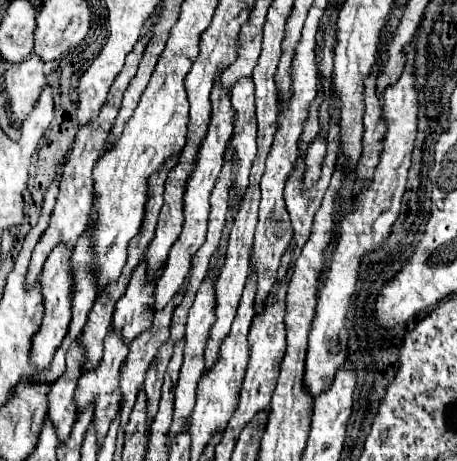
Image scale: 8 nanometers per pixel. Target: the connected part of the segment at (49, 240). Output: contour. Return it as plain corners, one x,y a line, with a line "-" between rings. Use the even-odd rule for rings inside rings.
150,35
142,37
136,47
132,49
132,53
126,57
126,65
124,69
120,71
120,75
116,77
110,93
108,93
108,99
98,115
98,119
94,119
94,123
88,123
86,127
82,127
78,133
76,133
76,139
74,139
74,147
70,149
70,159
62,171
62,179
60,179
60,195
56,199
56,207
52,211
52,217
50,217
50,225
48,229
42,233
34,253
32,253
32,261
30,261
30,269
28,269
28,277
26,277
26,283
32,285
38,281
40,277
40,271
42,271
42,263
48,259
50,251
60,245
60,243
66,243
68,247
74,247
74,243
78,241
78,237
84,233
86,229
86,223
88,223
88,215
90,215
90,207
92,207
92,199
94,199
94,181
92,181
92,169
94,169
94,163
102,157
102,153
110,147
108,143
108,135
112,131
112,125
114,125
114,119
118,115
118,109
120,109
120,103
122,103
122,95
126,91
126,87
130,85
130,79
136,75
138,71
138,63
142,59
142,51
146,49
146,43
150,43

